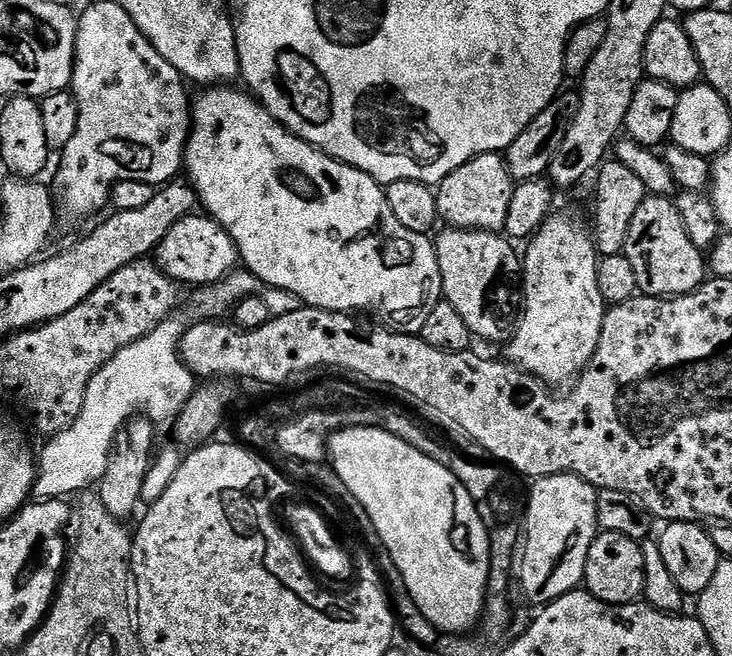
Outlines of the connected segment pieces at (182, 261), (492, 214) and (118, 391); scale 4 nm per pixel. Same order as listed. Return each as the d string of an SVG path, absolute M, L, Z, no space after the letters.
M193 214L182 218L162 238L154 253L154 263L182 286L216 284L238 264L238 253L230 234L217 220L207 214Z
M487 152L475 156L466 166L458 166L458 170L435 189L440 220L453 228L499 233L506 222L513 187L514 181L503 155Z
M173 314L167 317L162 323L157 325L156 328L150 330L144 335L138 342L134 342L130 346L126 346L122 350L118 350L118 354L114 354L101 368L96 371L94 378L90 382L90 386L86 390L86 398L82 402L82 414L78 414L78 418L74 418L74 422L66 429L62 430L57 436L51 437L47 441L48 444L44 449L39 449L38 452L38 476L42 481L42 488L44 484L44 493L42 493L43 499L45 500L59 500L61 498L69 498L75 492L83 493L85 490L83 488L88 488L91 486L99 485L102 474L106 474L106 462L108 461L108 447L114 442L114 438L118 434L118 430L123 424L128 420L132 419L133 416L137 414L147 414L153 421L159 422L159 420L164 420L169 416L169 418L175 418L180 415L181 409L184 408L186 402L192 396L193 392L196 391L198 387L197 377L192 375L192 372L185 366L180 360L180 336L185 330L185 321L179 320L179 315Z

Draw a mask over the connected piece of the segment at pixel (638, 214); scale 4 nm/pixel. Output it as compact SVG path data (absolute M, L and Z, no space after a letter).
M649 194L644 197L642 206L638 206L630 221L622 255L630 258L634 278L638 278L638 289L646 296L690 294L706 279L705 253L690 242L686 226L682 226L682 218L678 218L675 203L666 196Z

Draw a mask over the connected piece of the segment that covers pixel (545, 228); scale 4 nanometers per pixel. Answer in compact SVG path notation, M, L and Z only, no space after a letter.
M553 211L548 220L527 241L522 252L522 311L511 340L506 344L507 359L523 372L531 372L549 386L567 385L584 371L588 360L598 350L606 305L598 290L596 261L598 253L589 229L568 212Z

